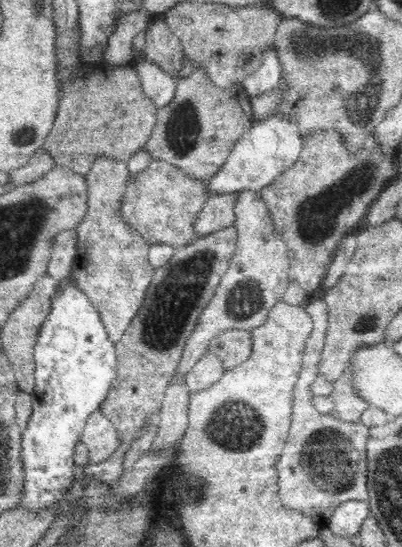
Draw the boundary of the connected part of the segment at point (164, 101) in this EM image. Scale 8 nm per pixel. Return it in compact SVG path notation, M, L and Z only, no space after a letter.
M146 58L144 61L136 61L134 67L139 73L142 90L158 109L174 101L178 80L166 75L158 65Z

